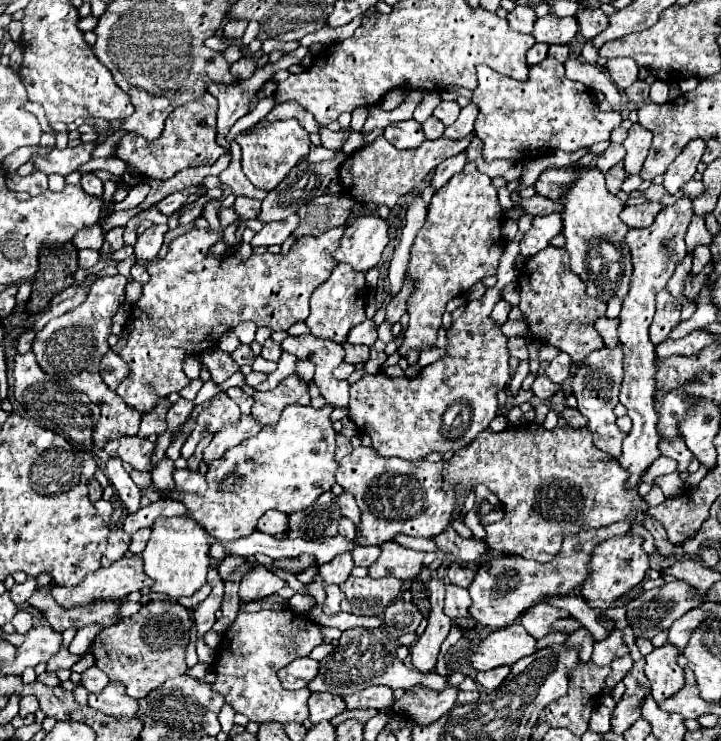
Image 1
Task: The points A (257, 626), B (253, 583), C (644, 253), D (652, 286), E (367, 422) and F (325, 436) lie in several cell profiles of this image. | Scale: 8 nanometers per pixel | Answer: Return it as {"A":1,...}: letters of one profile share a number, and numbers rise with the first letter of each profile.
{"A":1,"B":2,"C":3,"D":3,"E":4,"F":5}

